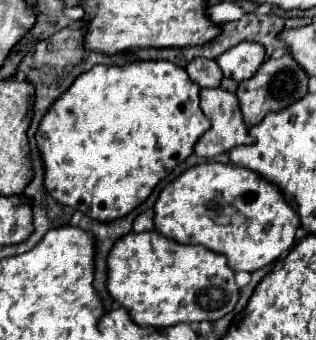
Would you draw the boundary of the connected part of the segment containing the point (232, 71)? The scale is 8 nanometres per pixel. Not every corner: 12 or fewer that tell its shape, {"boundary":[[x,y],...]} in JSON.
{"boundary":[[239,43],[217,57],[225,77],[245,81],[265,61],[261,43]]}

